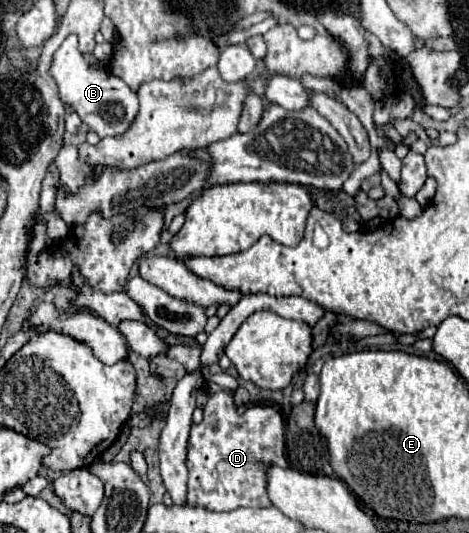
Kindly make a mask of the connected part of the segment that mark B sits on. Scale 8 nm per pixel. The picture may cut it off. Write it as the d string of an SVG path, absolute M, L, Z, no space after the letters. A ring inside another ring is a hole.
M67 37L65 43L53 57L53 67L49 71L59 87L61 101L75 109L83 123L89 125L101 139L103 137L119 137L123 135L137 117L139 103L135 91L131 91L119 77L109 75L105 69L91 67L87 57L83 57L77 49L77 37Z

